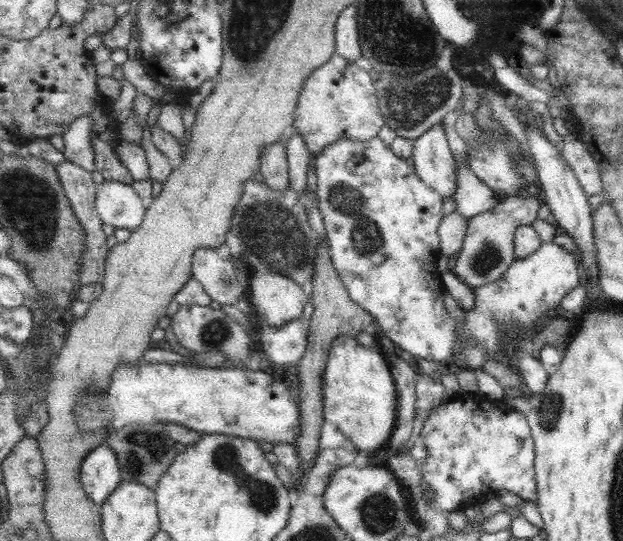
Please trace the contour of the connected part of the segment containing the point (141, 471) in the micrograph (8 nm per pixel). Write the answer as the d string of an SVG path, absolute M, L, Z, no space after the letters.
M164 423L131 424L125 428L114 431L113 436L107 438L107 446L118 454L121 463L122 480L141 482L153 489L158 487L162 476L170 469L175 457L176 440L171 438Z

